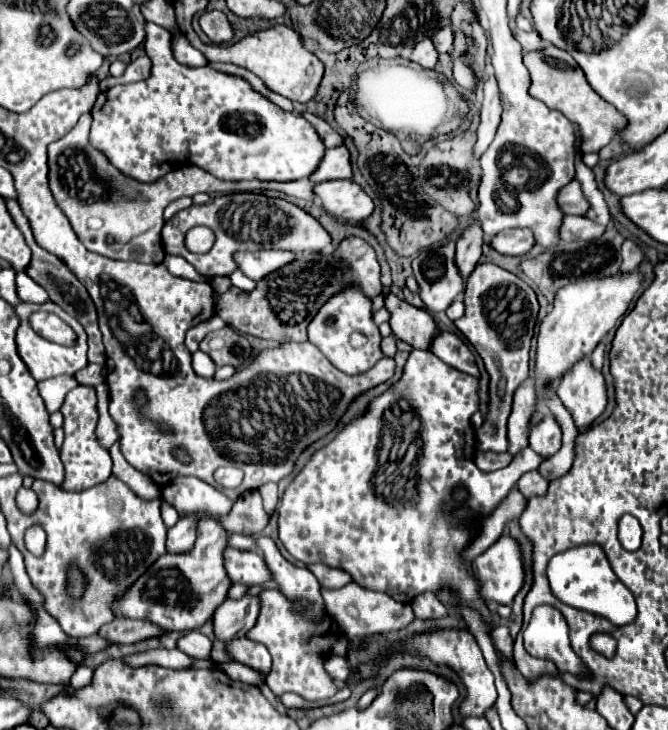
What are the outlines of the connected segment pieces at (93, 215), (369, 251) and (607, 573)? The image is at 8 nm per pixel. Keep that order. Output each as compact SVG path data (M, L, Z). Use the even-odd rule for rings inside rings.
M90 113L82 115L68 135L48 145L48 187L54 195L56 205L68 217L70 225L74 227L74 233L86 245L86 249L102 249L102 255L106 257L122 259L122 261L140 261L140 263L162 263L164 259L164 249L160 241L160 229L164 225L162 213L168 203L180 197L194 197L196 193L232 195L232 193L246 193L246 191L258 191L258 189L260 191L274 189L286 195L314 201L314 193L312 193L314 183L310 179L296 179L286 183L276 183L276 181L236 181L234 183L234 181L220 181L196 165L186 165L176 171L170 171L166 177L150 185L124 179L108 163L108 159L104 159L100 151L90 147L88 143L90 123L92 123ZM68 149L82 149L82 151L78 151L78 155L66 155Z
M346 237L340 241L334 255L328 257L328 261L324 257L318 257L318 261L304 261L298 257L296 261L288 263L288 267L280 267L280 271L260 279L256 289L250 293L230 287L226 293L218 295L216 313L226 325L246 335L274 341L308 341L306 327L314 319L316 311L330 299L330 295L354 285L364 289L368 299L374 299L382 293L380 265L376 261L374 249L358 237Z
M580 545L564 553L558 553L548 565L548 579L552 593L566 605L570 605L570 593L582 593L580 607L584 611L602 615L616 625L626 625L636 617L634 595L614 575L604 551L596 545Z

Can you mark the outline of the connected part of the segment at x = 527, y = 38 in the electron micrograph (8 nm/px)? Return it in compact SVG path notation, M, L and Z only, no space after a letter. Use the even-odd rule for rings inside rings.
M518 28L513 30L514 37L521 44L523 49L526 51L530 51L530 49L540 49L540 37L534 33L534 31L530 31L530 33L526 33L526 31L522 31Z

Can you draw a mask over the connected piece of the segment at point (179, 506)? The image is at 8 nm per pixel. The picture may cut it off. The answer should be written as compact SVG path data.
M176 477L162 487L162 499L176 507L176 511L192 513L204 511L214 519L220 519L230 513L232 501L220 493L216 487L200 481L198 477Z

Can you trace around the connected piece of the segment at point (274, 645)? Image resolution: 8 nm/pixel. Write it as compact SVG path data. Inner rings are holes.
M266 589L260 593L260 615L256 625L246 633L246 637L264 643L272 655L268 687L274 695L292 691L308 701L318 701L328 699L336 693L336 685L332 677L324 671L322 663L334 641L340 637L340 629L336 623L332 623L332 629L326 627L326 623L326 619L320 623L310 623L300 615L294 615L292 603L280 591Z

